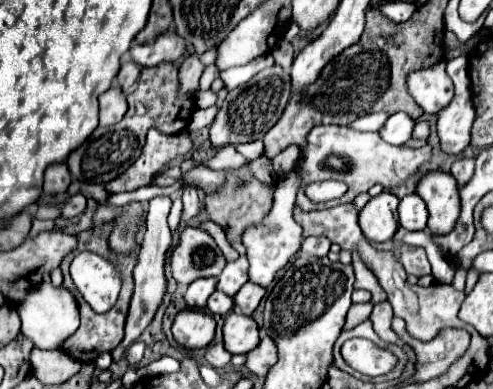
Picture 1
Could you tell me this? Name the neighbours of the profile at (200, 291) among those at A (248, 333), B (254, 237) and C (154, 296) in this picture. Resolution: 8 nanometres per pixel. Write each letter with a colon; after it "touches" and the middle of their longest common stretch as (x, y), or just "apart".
A: apart
B: apart
C: apart

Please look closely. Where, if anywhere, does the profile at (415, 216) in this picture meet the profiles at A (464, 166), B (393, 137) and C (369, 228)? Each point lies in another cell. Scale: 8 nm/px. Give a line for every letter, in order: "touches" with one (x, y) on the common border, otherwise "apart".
A: apart
B: apart
C: touches (396, 215)

